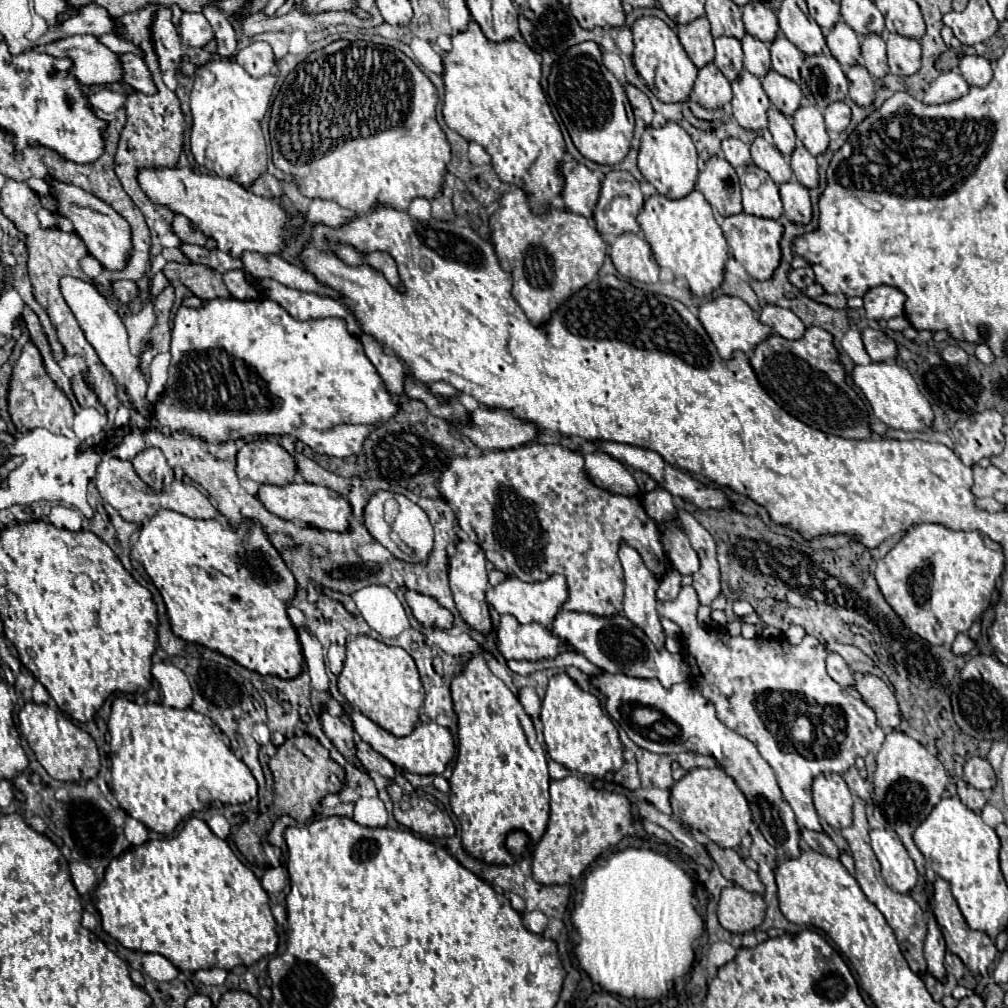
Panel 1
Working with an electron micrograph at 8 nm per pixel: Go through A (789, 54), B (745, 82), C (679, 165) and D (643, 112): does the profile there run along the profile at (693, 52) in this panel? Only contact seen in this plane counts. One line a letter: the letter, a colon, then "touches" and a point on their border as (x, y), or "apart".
A: apart
B: apart
C: apart
D: apart

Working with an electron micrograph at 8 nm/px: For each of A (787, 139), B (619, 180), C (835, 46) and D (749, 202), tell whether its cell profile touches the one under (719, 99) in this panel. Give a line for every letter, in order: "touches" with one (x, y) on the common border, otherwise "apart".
A: apart
B: apart
C: apart
D: apart

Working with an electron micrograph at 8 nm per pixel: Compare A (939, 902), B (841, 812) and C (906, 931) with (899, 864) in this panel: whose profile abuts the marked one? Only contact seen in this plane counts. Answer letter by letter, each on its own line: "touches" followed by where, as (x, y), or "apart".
A: apart
B: apart
C: touches (880, 868)

